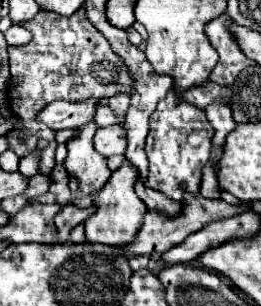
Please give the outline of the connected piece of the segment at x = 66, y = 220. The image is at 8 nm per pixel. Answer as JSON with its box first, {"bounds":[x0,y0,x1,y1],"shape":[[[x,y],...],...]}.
{"bounds":[55,204,97,242],"shape":[[[67,204],[59,210],[59,214],[55,216],[55,226],[59,230],[59,242],[65,242],[69,238],[69,230],[81,222],[85,222],[91,214],[95,214],[97,206],[91,204],[87,208],[81,208],[77,204]]]}

